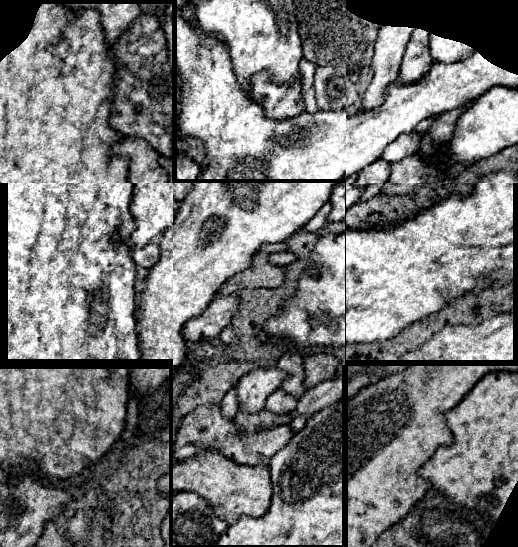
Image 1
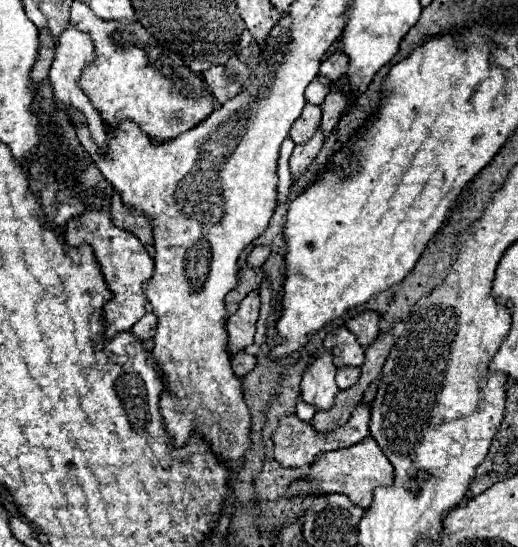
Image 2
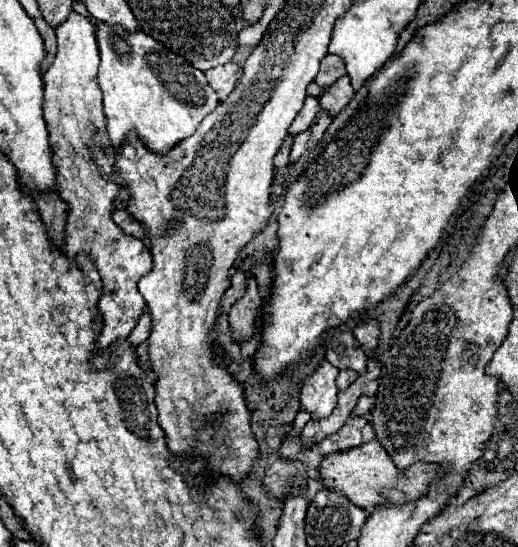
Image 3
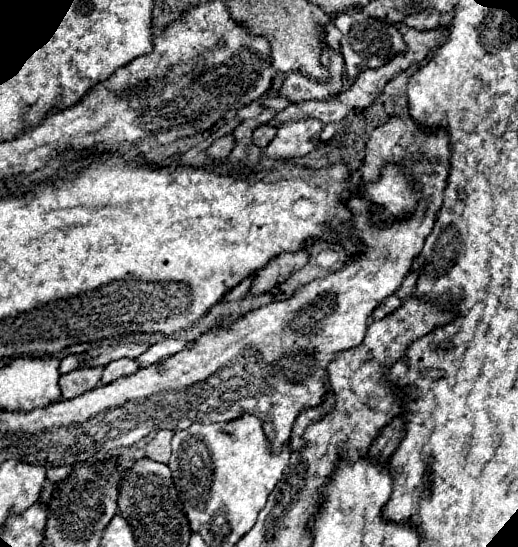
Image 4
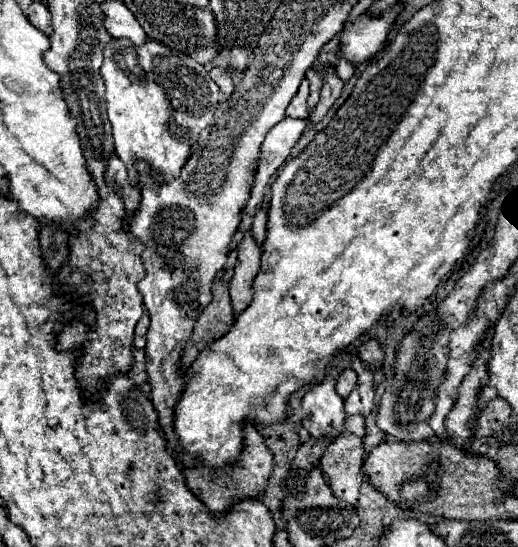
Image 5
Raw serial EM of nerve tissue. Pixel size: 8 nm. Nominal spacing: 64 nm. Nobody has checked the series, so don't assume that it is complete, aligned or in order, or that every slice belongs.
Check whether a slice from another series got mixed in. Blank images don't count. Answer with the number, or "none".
none

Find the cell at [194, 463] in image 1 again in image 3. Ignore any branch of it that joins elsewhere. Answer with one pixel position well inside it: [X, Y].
[364, 474]

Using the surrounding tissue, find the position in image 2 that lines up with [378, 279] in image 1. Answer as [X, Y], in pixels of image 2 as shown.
[372, 220]

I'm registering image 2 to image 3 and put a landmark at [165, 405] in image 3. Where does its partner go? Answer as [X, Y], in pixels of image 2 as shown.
[165, 405]

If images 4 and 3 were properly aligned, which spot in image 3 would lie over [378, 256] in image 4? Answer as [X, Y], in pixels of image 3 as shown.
[180, 364]

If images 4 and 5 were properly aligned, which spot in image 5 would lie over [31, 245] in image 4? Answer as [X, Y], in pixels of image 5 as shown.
[451, 147]

